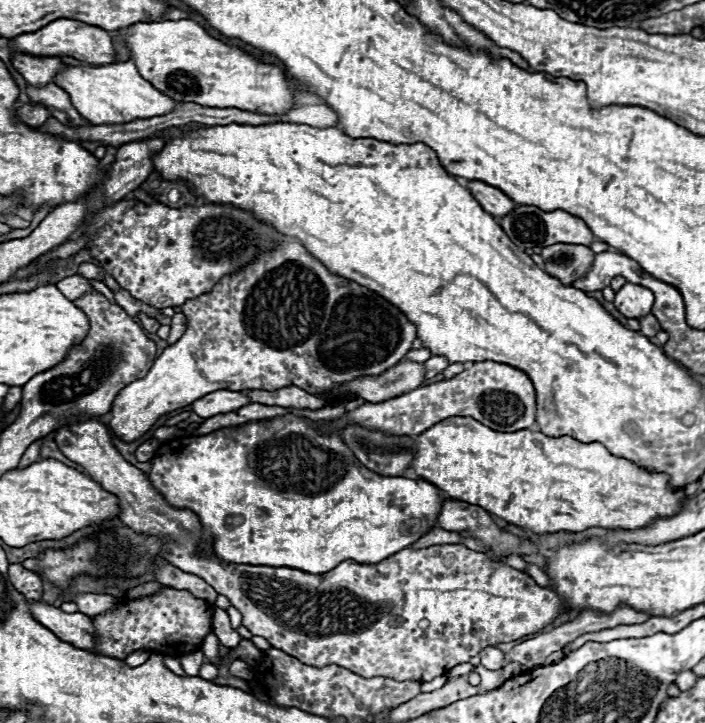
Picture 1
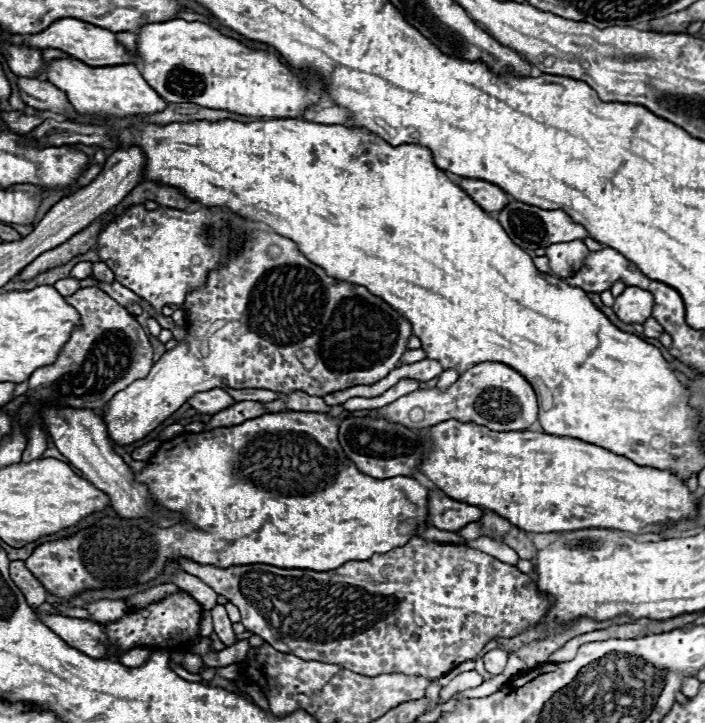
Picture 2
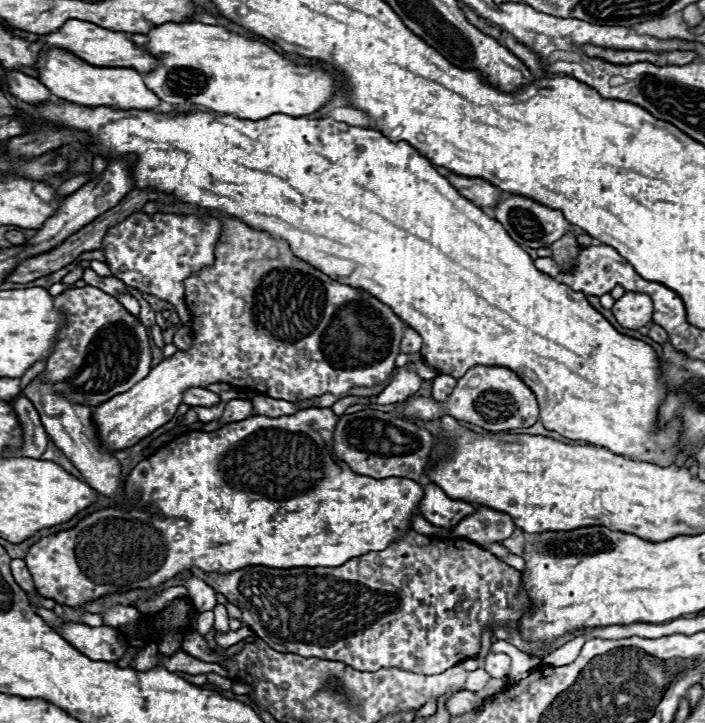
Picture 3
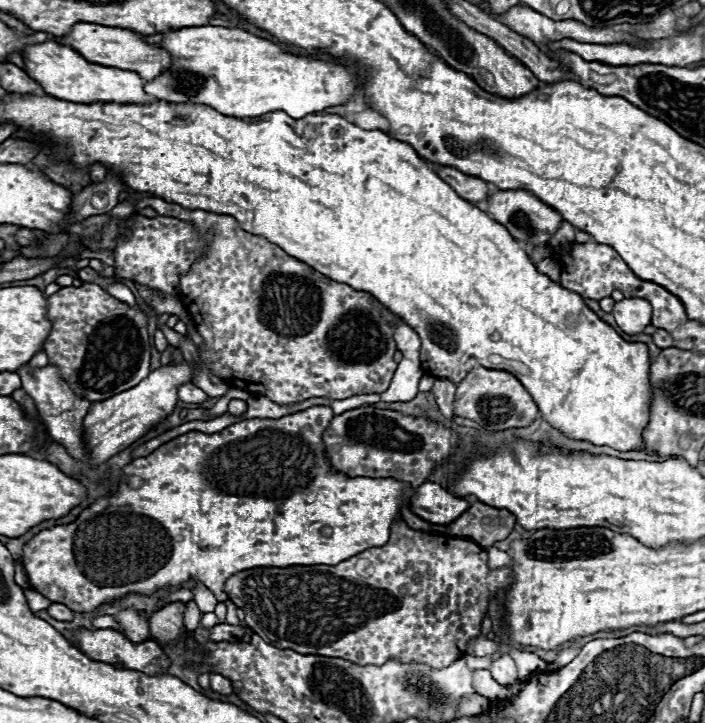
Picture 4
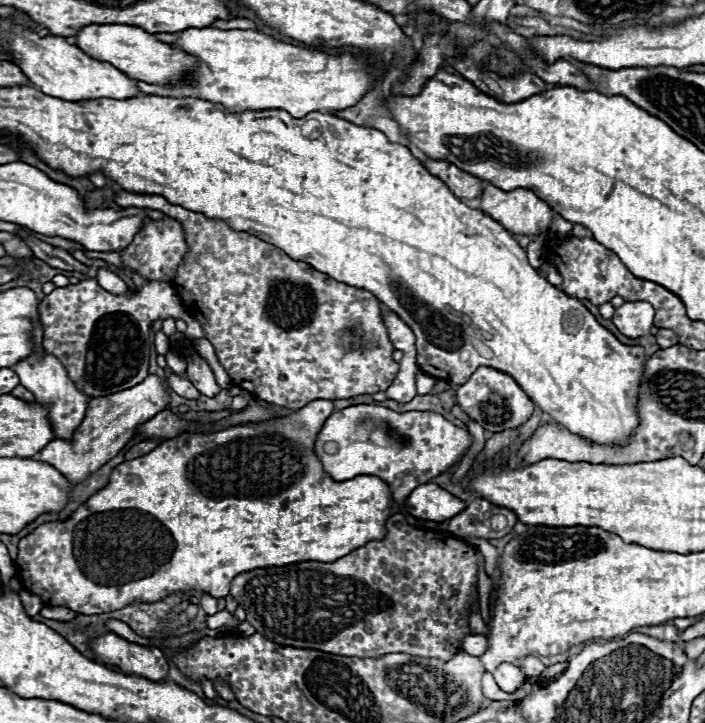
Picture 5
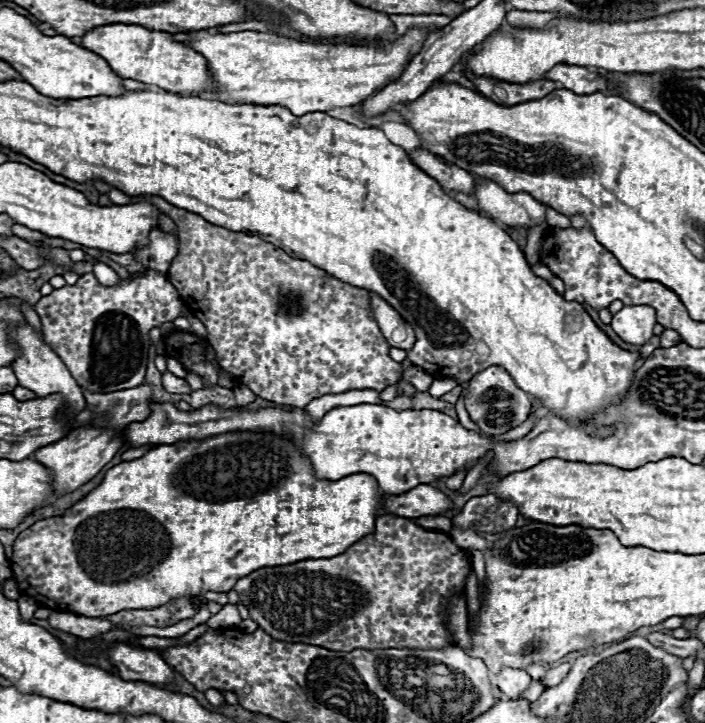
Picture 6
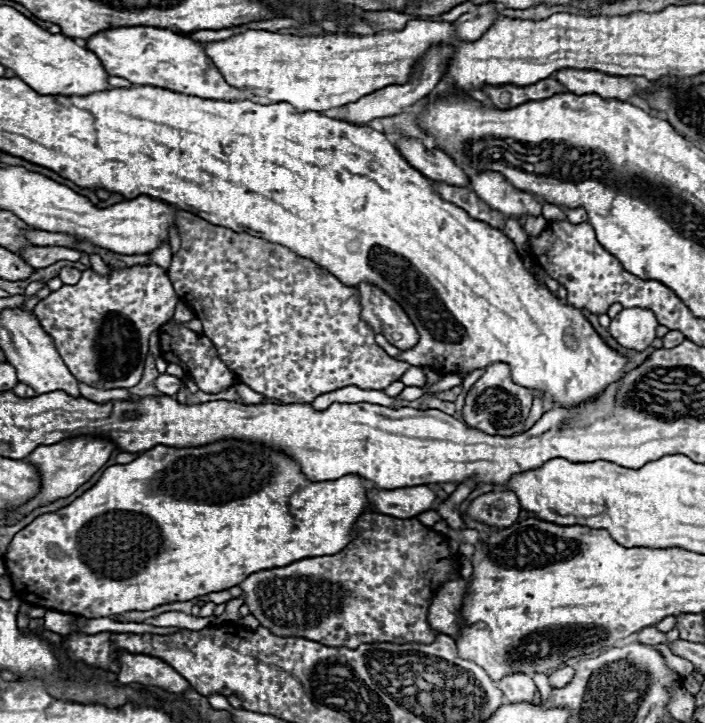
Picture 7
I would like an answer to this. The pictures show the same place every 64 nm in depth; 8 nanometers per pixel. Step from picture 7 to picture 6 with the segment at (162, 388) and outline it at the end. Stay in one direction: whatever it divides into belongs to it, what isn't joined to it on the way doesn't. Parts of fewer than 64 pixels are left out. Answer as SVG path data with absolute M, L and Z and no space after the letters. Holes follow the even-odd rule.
M170 372L162 374L162 386L170 394L190 394L192 392L190 386L188 386L188 382L184 378L178 378L178 376L170 374Z

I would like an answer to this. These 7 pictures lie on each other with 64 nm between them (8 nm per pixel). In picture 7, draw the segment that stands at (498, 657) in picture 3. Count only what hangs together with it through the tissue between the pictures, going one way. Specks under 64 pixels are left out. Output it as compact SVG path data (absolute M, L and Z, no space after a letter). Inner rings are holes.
M516 674L516 676L504 676L504 680L496 682L496 686L504 692L506 700L512 704L526 702L534 704L534 694L536 694L536 684L532 682L530 676Z

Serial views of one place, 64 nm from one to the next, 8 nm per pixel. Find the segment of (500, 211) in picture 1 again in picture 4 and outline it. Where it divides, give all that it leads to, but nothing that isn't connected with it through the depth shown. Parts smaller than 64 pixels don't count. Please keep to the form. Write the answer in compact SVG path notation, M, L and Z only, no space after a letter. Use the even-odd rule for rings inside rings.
M436 166L436 174L452 186L452 190L468 200L468 202L480 202L480 200L486 200L488 198L488 184L480 178L474 178L474 176L466 176L462 174L460 170L452 168L452 166Z

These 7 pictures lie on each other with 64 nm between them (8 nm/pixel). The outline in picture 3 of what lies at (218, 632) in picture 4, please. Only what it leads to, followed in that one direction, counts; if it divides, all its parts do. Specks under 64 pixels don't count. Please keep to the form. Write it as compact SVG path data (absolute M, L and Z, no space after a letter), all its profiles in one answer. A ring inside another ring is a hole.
M243 626L237 631L230 630L227 633L216 633L215 640L219 646L228 648L243 639L254 636L254 633L246 626Z

